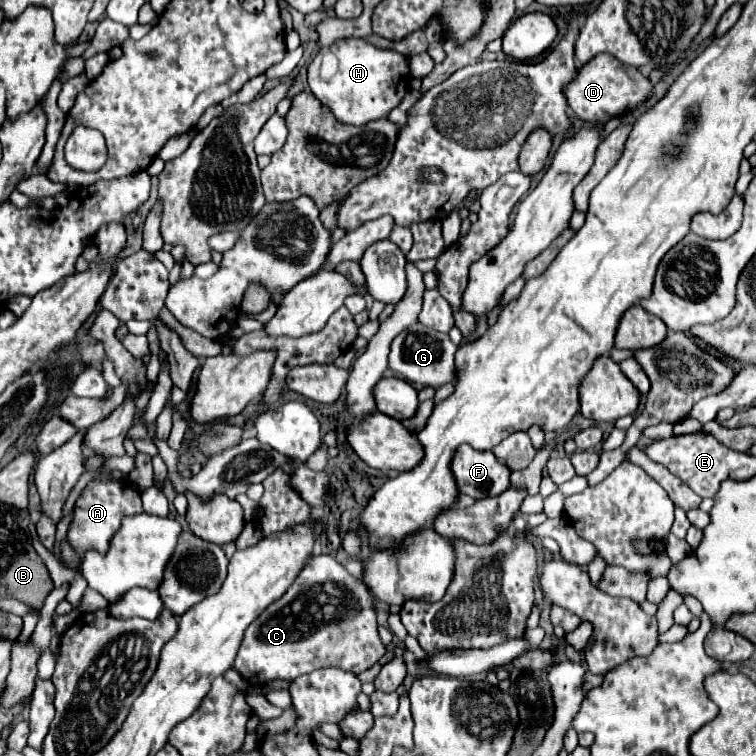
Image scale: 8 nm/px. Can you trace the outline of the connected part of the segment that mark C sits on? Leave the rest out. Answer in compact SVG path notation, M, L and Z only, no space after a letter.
M311 555L303 571L297 575L287 593L273 601L245 631L233 669L251 685L267 685L271 681L293 681L323 667L341 667L361 673L375 665L385 655L385 645L377 633L377 607L369 589L349 575L331 555Z

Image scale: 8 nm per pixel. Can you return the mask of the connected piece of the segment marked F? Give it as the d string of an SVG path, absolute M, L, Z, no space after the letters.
M469 445L457 447L451 463L461 493L473 499L499 495L509 487L509 467L501 463L493 451L477 451Z

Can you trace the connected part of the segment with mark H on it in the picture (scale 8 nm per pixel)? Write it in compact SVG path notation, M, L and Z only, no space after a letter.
M363 39L335 41L329 47L321 47L317 57L309 65L309 89L311 93L333 111L341 123L365 125L369 121L385 119L409 91L411 71L409 59L397 51L379 49Z

